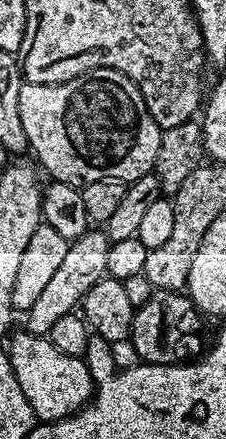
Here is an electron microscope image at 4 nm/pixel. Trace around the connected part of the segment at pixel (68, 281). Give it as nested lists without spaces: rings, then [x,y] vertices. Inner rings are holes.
[[[88,230],[76,240],[68,243],[61,267],[55,271],[43,293],[37,297],[37,302],[33,302],[33,306],[25,314],[26,331],[32,332],[34,336],[46,337],[49,326],[53,326],[59,319],[65,318],[65,314],[76,311],[83,303],[83,295],[97,281],[107,276],[107,259],[112,241],[108,240],[106,231],[95,231],[99,232]]]

